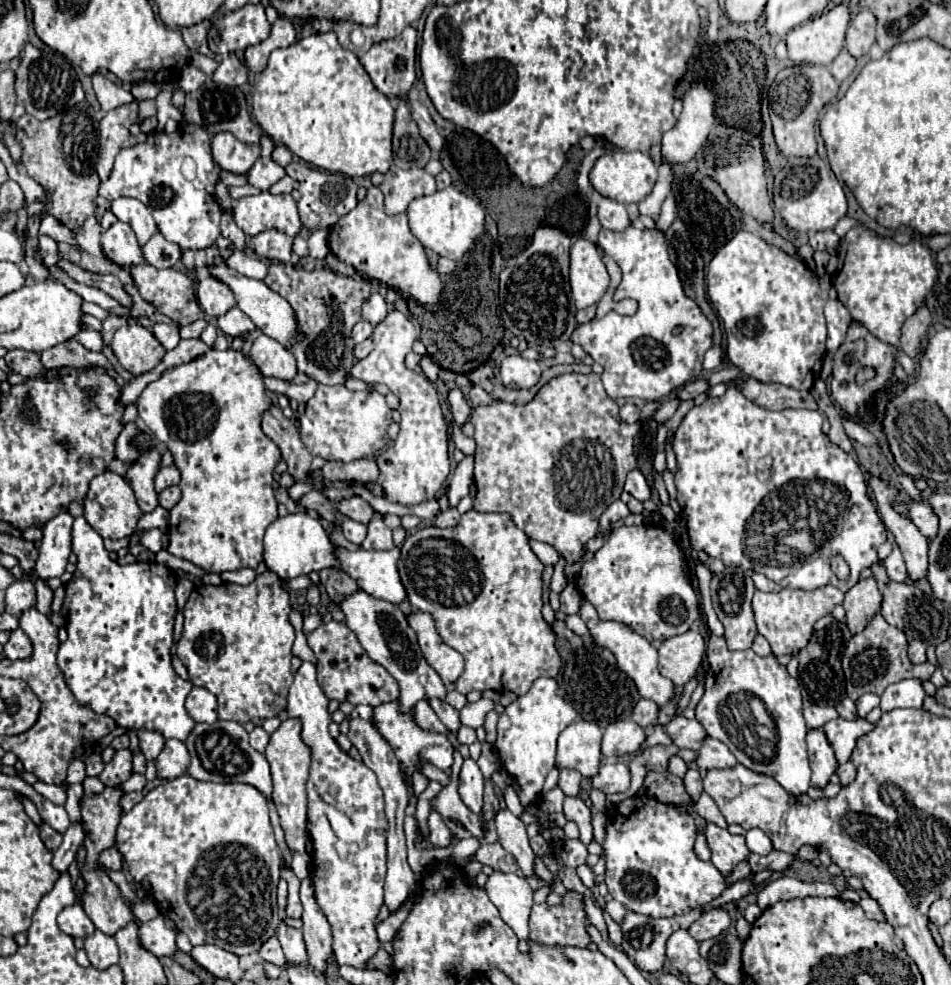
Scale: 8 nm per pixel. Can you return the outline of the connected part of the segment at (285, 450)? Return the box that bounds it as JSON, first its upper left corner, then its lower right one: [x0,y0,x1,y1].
[262,406,312,482]

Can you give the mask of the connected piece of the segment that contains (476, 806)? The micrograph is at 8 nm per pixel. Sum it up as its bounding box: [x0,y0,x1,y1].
[458,758,486,826]

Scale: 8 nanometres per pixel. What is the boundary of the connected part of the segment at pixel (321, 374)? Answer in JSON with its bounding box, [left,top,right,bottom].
[264,262,372,384]

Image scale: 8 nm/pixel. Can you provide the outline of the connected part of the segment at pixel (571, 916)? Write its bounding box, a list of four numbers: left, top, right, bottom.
[530,890,592,948]

